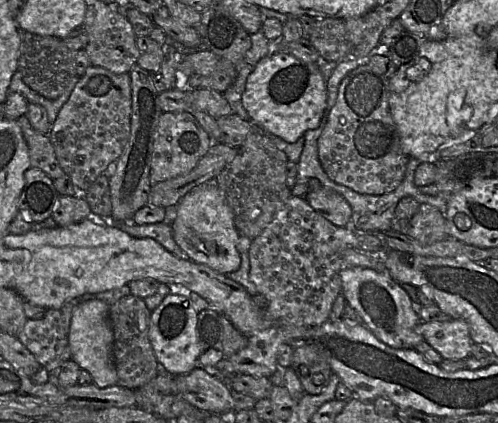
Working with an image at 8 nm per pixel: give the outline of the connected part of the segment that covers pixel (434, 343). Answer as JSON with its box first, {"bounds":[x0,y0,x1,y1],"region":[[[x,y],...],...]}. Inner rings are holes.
{"bounds":[417,319,474,360],"region":[[[451,319],[444,322],[420,322],[417,332],[443,359],[465,360],[471,355],[474,342],[466,321]]]}

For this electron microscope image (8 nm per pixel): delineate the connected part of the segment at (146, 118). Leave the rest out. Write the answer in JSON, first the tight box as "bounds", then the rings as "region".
{"bounds":[109,65,163,222],"region":[[[134,65],[129,76],[132,95],[130,136],[123,153],[115,163],[114,174],[109,177],[111,218],[116,222],[131,219],[137,210],[147,204],[151,188],[149,177],[154,132],[159,116],[163,113],[158,105],[158,92],[153,85],[152,73],[139,65]]]}

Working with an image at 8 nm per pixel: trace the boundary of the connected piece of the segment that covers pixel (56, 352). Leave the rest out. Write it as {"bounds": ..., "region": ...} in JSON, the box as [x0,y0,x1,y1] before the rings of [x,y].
{"bounds":[16,301,77,373],"region":[[[68,301],[58,308],[47,309],[42,318],[28,319],[16,336],[50,373],[71,359],[68,336],[77,305],[75,301]]]}

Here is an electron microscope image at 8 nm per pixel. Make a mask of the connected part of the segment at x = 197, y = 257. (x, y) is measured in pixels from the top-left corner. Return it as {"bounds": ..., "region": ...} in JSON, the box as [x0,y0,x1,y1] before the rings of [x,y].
{"bounds":[172,178,241,275],"region":[[[216,178],[195,186],[179,200],[172,230],[178,246],[194,262],[223,275],[240,267],[241,256],[237,250],[240,234],[235,226],[233,211],[217,186]]]}

